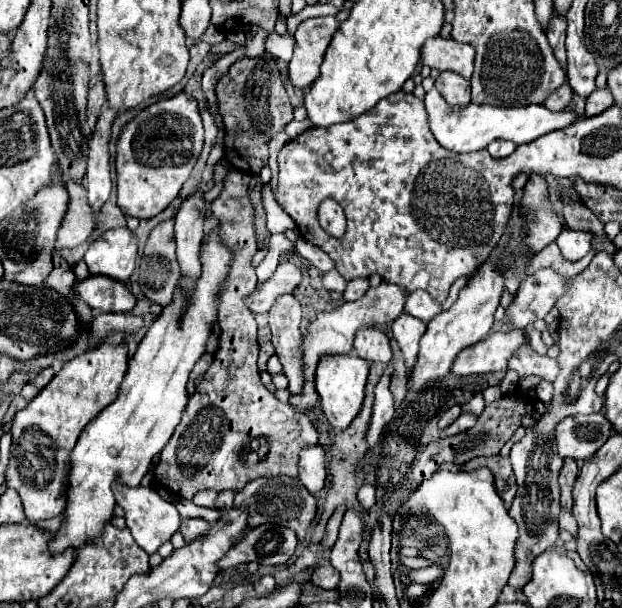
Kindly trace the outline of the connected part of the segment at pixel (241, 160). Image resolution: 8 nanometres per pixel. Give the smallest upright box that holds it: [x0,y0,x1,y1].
[216,51,292,173]

